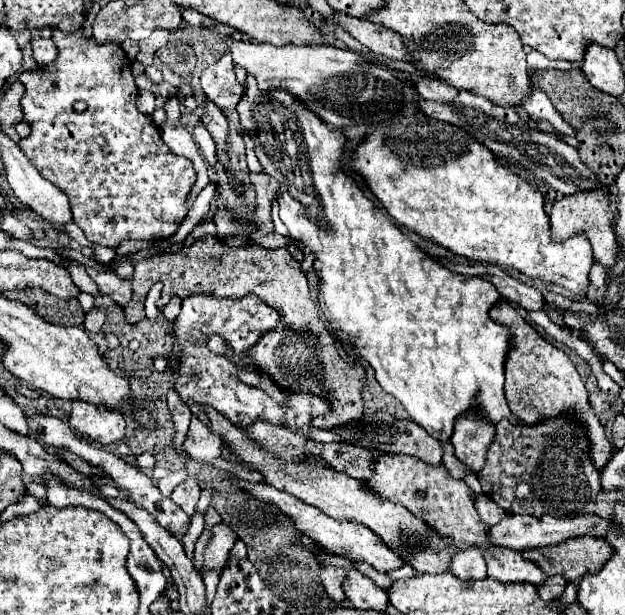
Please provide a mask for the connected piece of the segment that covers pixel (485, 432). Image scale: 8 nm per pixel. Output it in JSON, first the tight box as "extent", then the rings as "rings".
{"extent":[450,418,496,474],"rings":[[[460,418],[460,422],[456,422],[450,442],[454,446],[456,458],[466,464],[470,472],[478,474],[484,468],[494,430],[496,426],[484,426],[480,418]]]}

